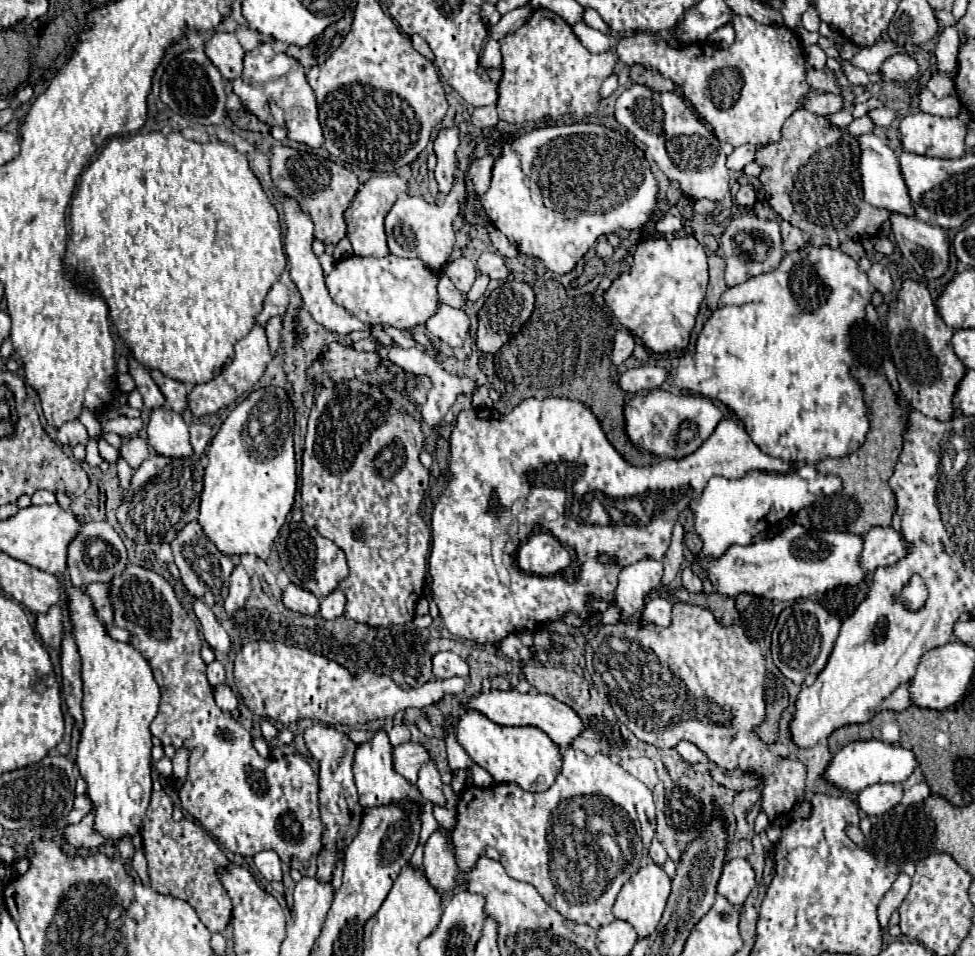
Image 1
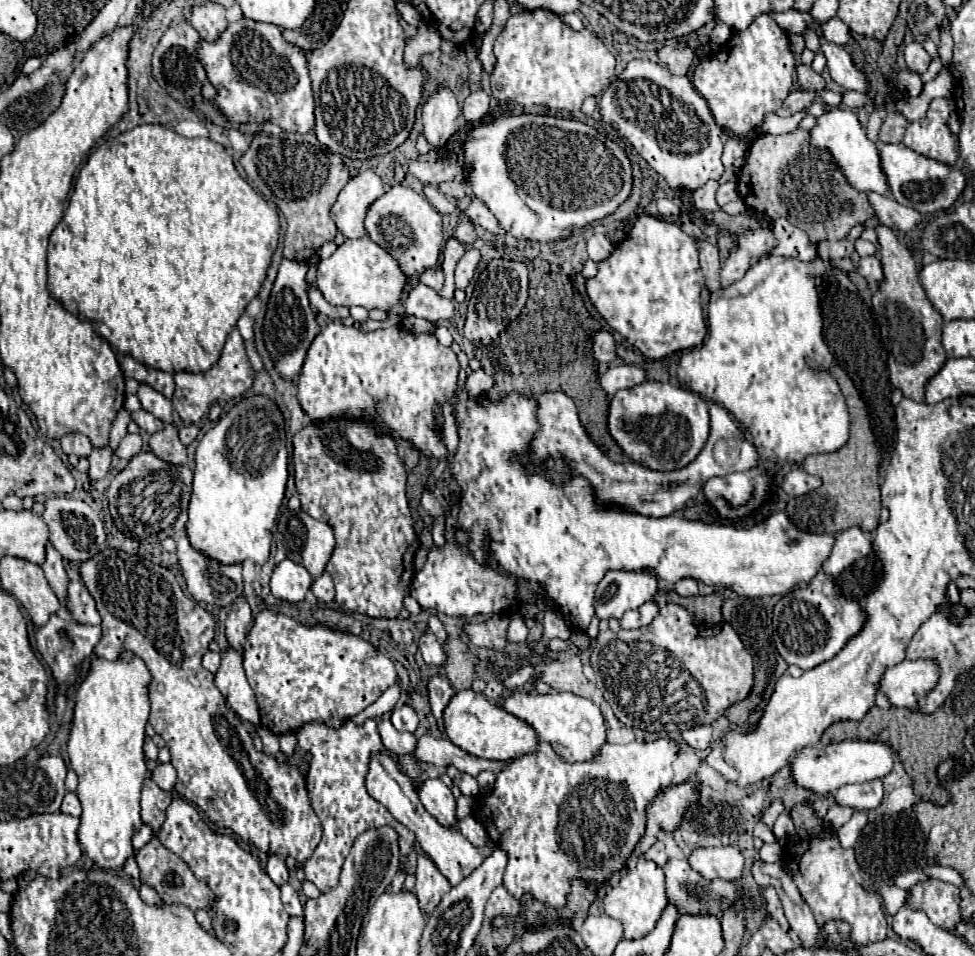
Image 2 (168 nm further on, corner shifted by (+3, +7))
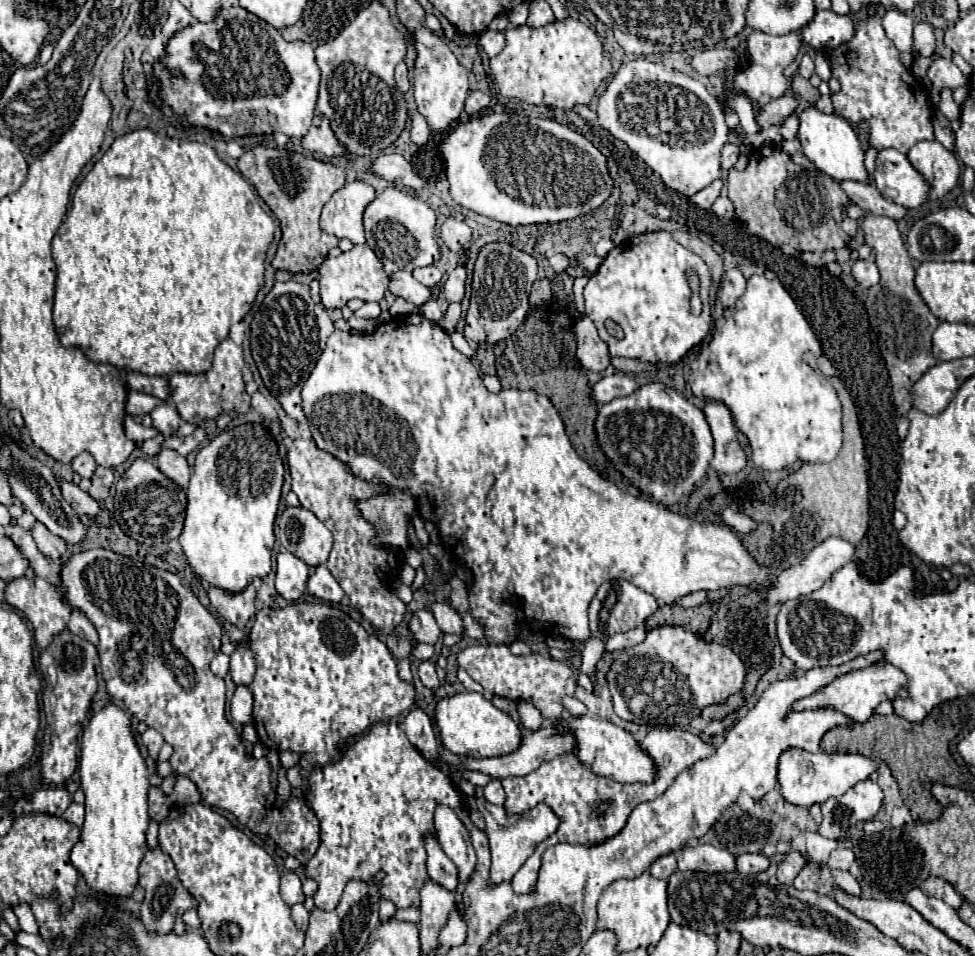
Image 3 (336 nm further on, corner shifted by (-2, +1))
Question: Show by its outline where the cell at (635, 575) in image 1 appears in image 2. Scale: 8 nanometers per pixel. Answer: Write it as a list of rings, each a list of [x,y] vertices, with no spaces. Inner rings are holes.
[[[650,569],[608,571],[596,589],[596,617],[602,621],[610,617],[620,619],[626,611],[650,601],[656,589],[656,577]]]

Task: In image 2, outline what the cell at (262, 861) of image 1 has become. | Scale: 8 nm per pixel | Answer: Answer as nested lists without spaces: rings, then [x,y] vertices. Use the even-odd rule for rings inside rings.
[[[268,855],[268,861],[266,861],[266,873],[270,875],[270,879],[276,883],[276,885],[284,885],[288,881],[288,869],[286,869],[286,863],[282,859],[278,859],[276,855]]]

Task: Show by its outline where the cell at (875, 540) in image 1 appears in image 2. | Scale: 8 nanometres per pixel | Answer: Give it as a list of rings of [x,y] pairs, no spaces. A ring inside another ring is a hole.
[[[850,527],[846,531],[840,531],[834,535],[836,543],[832,549],[832,555],[824,563],[824,571],[838,575],[858,559],[864,559],[872,551],[872,543],[868,539],[868,533],[860,527]]]

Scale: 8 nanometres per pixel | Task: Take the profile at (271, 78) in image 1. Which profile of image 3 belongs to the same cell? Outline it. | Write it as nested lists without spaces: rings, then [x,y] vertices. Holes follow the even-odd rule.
[[[221,7],[219,15],[215,15],[215,19],[211,23],[195,21],[189,27],[185,27],[183,31],[177,31],[169,39],[169,43],[165,45],[163,59],[153,63],[153,75],[159,81],[159,97],[161,97],[163,105],[171,107],[173,113],[179,115],[179,121],[181,121],[183,127],[203,127],[203,129],[219,131],[223,137],[229,137],[229,139],[245,137],[245,135],[259,135],[259,129],[279,131],[279,133],[283,133],[287,137],[301,139],[311,127],[313,113],[315,113],[315,101],[317,101],[317,89],[319,89],[319,67],[317,67],[315,57],[313,57],[313,47],[309,43],[303,43],[303,41],[285,41],[275,27],[271,27],[265,21],[261,21],[257,15],[249,13],[243,7]]]

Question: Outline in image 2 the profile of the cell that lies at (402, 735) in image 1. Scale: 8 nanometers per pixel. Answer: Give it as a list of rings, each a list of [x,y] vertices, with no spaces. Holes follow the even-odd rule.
[[[408,705],[400,707],[400,709],[394,709],[392,711],[392,725],[398,729],[398,731],[410,731],[414,733],[416,727],[418,727],[418,717],[416,717],[416,711]]]

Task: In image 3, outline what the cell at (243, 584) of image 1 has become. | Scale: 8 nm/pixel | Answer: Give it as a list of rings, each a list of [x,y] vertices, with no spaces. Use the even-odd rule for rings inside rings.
[[[243,641],[243,645],[231,655],[229,673],[231,673],[235,685],[249,685],[253,681],[255,659],[253,659],[253,653],[251,653],[247,641]]]

